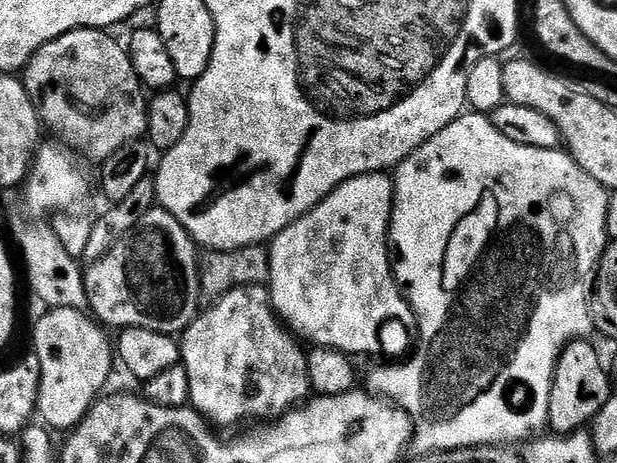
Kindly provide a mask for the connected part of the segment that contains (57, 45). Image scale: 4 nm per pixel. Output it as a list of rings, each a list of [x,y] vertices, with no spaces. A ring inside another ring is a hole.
[[[74,30],[42,46],[23,69],[22,83],[32,95],[41,125],[47,131],[61,132],[69,149],[89,152],[96,162],[110,158],[114,150],[141,139],[148,131],[146,89],[128,57],[127,47],[107,31]]]

